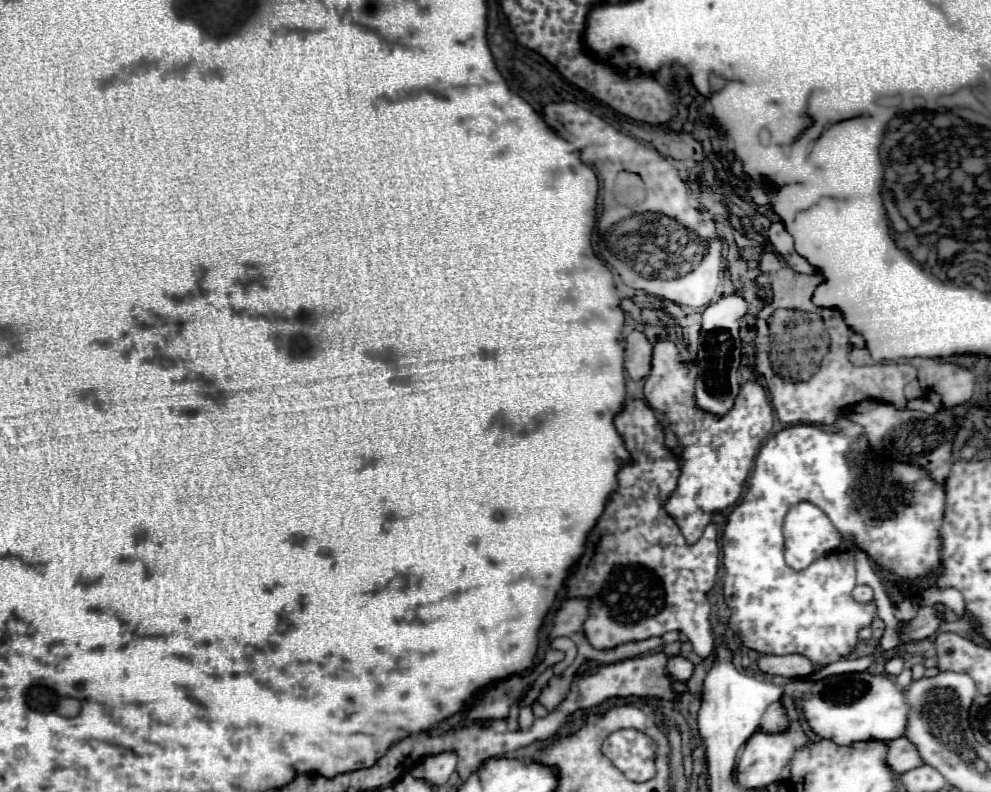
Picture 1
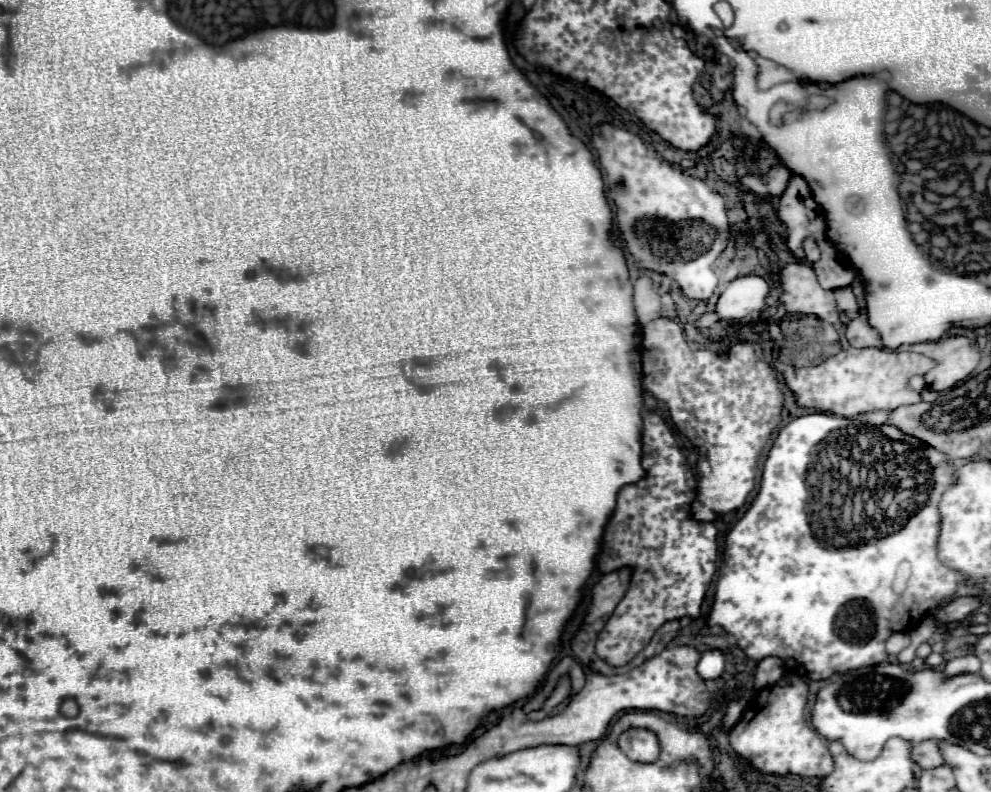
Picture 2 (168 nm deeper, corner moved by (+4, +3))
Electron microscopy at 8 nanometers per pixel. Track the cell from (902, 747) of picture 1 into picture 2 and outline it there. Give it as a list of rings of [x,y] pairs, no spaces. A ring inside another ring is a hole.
[[[925,740],[925,742],[913,744],[911,758],[921,768],[935,768],[935,766],[943,766],[945,764],[941,754],[939,754],[939,746],[933,740]]]

